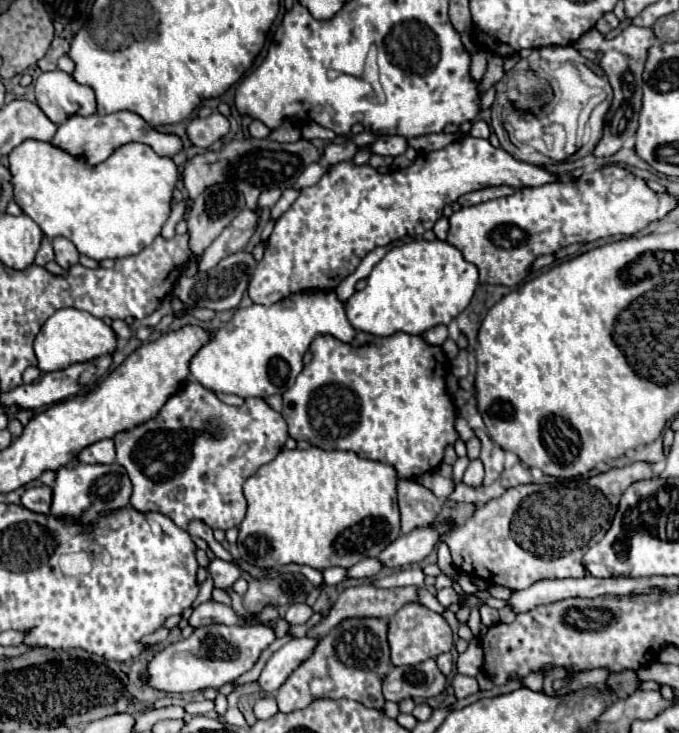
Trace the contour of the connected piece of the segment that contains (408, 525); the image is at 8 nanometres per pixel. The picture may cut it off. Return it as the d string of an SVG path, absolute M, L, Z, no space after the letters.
M410 479L398 481L398 505L402 515L402 533L432 525L442 509L440 499L432 491Z

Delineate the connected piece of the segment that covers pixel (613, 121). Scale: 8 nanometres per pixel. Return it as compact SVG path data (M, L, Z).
M628 25L618 37L614 39L604 39L596 29L588 31L586 35L582 35L576 41L576 49L594 49L602 53L602 69L606 71L610 85L614 89L614 99L610 105L610 111L606 115L606 123L604 123L604 137L600 139L600 143L594 149L596 157L610 157L614 155L626 139L634 137L638 131L638 113L642 109L642 71L644 71L644 61L646 61L646 53L648 49L656 43L656 37L652 33L652 29L648 27L636 27L636 25Z

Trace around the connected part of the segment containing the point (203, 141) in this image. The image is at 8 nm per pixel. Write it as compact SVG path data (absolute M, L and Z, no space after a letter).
M212 113L206 119L192 119L186 133L192 145L200 149L210 149L228 133L228 119L220 113Z

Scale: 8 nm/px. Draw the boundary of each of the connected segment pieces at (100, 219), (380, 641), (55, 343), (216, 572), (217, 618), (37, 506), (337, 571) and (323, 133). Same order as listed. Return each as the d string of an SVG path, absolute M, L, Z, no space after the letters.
M28 141L10 153L14 201L32 217L48 239L66 237L78 253L102 259L138 255L152 243L172 211L178 167L170 157L156 155L148 145L128 143L104 163L88 165L72 159L52 143Z
M352 617L352 619L344 619L328 635L320 637L318 645L314 647L314 653L298 669L294 669L294 673L278 689L276 701L278 701L278 707L280 707L282 713L304 709L312 701L322 699L322 697L330 697L330 699L344 699L346 697L346 699L358 701L358 703L362 703L366 707L382 709L384 707L382 679L386 677L388 669L390 669L390 647L388 647L388 623L386 623L386 619L378 619L378 617Z
M60 309L42 325L34 341L34 351L38 357L38 369L50 373L62 371L74 363L86 363L102 355L112 355L116 351L116 345L118 345L116 333L102 319L78 309Z
M222 559L210 561L208 573L210 573L210 577L214 579L214 585L220 587L220 589L232 587L234 581L240 577L240 569L238 569L236 565L228 563L228 561L222 561Z
M208 601L208 603L202 603L198 609L192 611L188 623L192 627L202 627L202 625L212 625L212 623L236 625L238 623L238 615L228 605L222 605L222 603L216 603L216 601Z
M50 487L26 489L20 499L22 507L26 507L32 513L42 513L42 515L46 515L50 511L50 503L52 503L52 489Z
M328 567L328 569L322 571L322 577L324 577L326 585L336 585L336 583L346 579L346 569L342 569L342 567Z
M308 123L308 125L304 125L304 127L302 127L302 137L308 139L308 141L310 141L310 139L330 139L330 141L336 139L336 135L334 135L332 131L320 127L318 123Z

